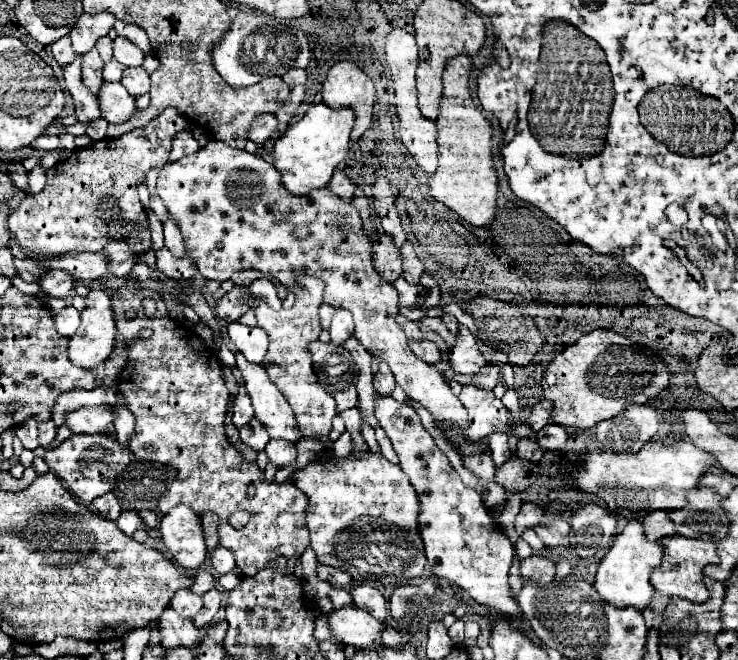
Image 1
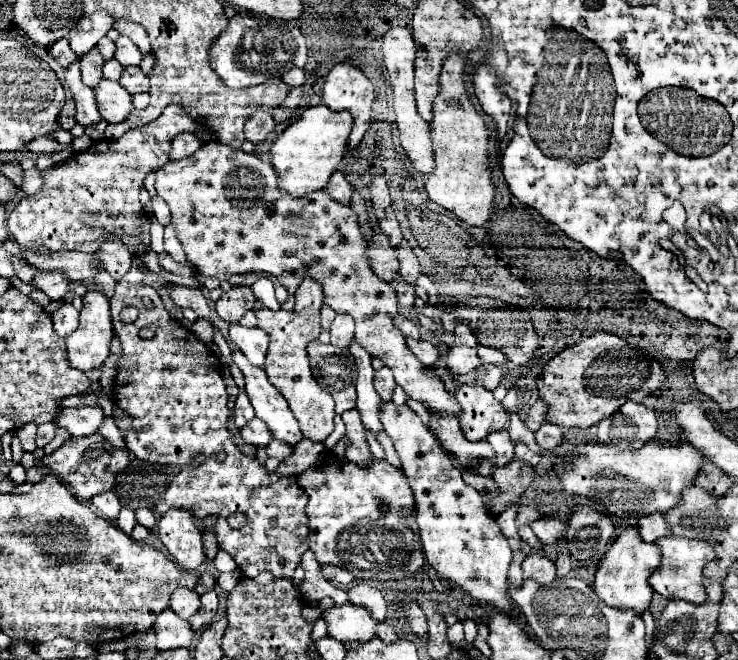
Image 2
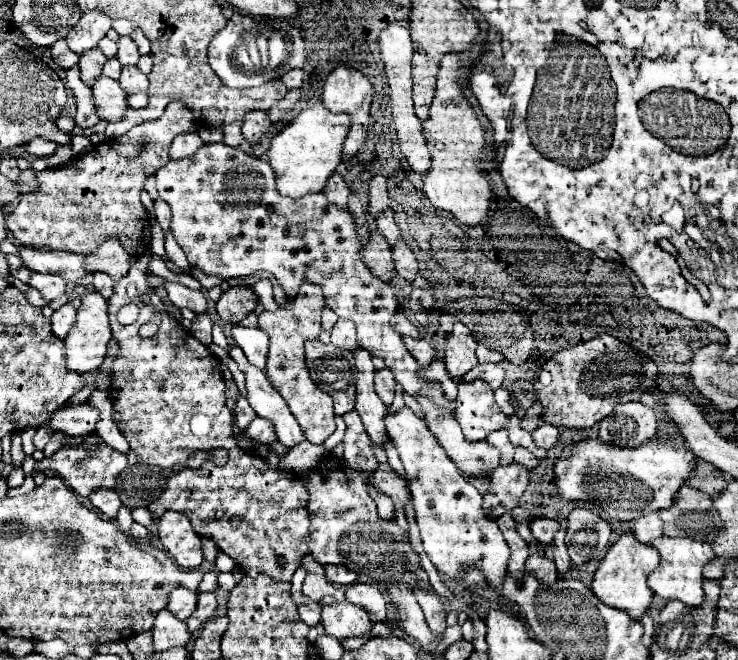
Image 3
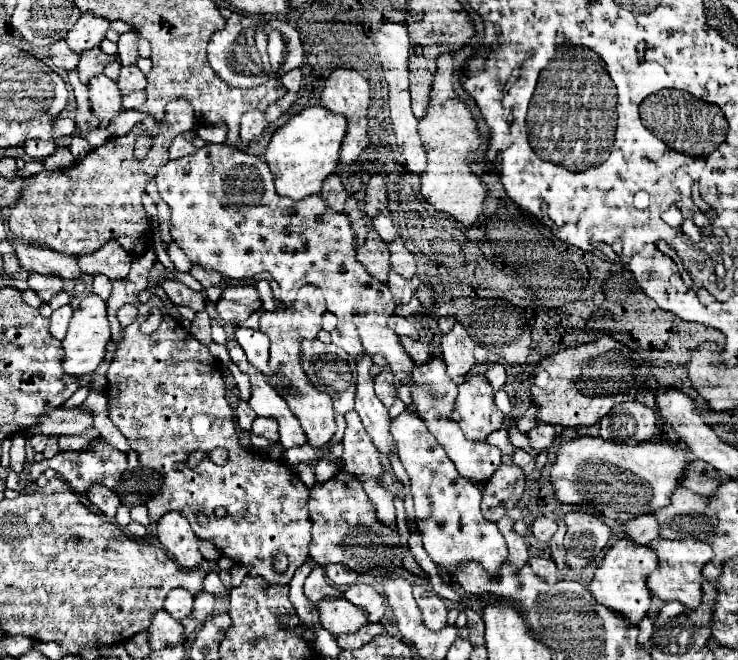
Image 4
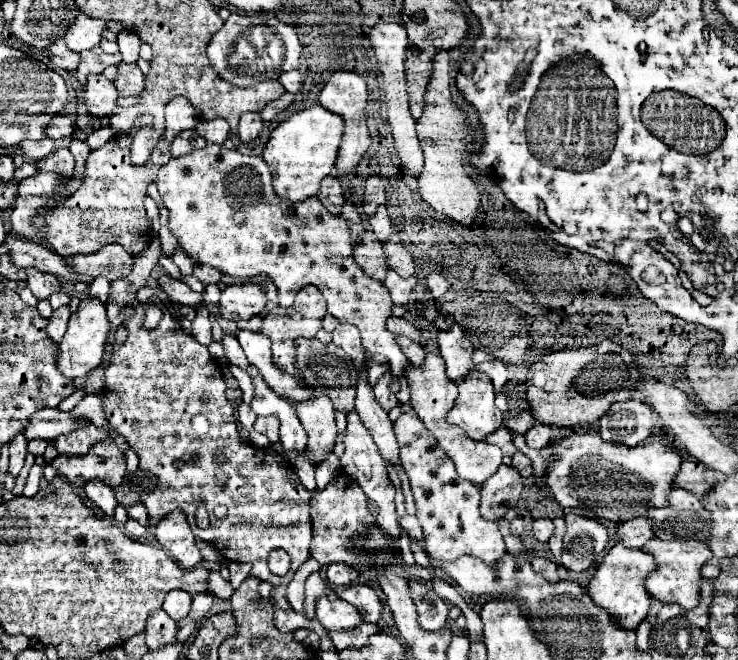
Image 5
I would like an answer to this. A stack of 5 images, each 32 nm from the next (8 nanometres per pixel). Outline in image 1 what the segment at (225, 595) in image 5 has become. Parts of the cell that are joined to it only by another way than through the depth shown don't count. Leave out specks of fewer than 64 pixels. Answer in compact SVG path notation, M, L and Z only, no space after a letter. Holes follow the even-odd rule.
M202 570L202 572L196 574L196 580L194 580L194 584L192 584L190 590L192 590L194 594L200 594L200 596L202 596L202 594L208 592L210 588L214 588L214 578L212 578L212 574L208 574L208 572Z

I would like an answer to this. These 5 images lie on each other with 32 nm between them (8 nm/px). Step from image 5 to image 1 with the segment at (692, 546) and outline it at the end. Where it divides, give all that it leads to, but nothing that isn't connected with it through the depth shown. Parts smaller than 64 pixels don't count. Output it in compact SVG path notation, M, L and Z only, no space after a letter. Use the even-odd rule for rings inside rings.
M666 536L660 540L664 548L664 558L662 564L652 572L650 584L664 596L670 598L684 598L690 602L706 602L708 600L708 588L704 586L702 570L706 564L718 562L716 546L708 540L698 540L698 538L684 538L684 536Z

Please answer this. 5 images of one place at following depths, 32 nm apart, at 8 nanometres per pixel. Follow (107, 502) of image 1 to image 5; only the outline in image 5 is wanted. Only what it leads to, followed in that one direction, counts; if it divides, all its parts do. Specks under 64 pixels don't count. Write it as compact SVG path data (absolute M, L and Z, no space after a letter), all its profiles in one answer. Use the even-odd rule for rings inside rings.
M90 480L90 482L86 482L84 492L98 508L102 508L102 512L106 516L114 514L114 508L118 506L118 502L114 498L114 492L106 484L102 484L100 480Z

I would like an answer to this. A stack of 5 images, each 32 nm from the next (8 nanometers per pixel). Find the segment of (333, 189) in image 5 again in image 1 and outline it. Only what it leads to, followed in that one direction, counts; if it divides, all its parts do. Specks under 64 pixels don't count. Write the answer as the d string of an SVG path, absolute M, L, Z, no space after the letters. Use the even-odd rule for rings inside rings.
M336 170L334 176L328 182L328 188L332 190L334 196L338 196L342 200L352 200L352 194L354 194L356 186L350 182L350 178L342 170Z

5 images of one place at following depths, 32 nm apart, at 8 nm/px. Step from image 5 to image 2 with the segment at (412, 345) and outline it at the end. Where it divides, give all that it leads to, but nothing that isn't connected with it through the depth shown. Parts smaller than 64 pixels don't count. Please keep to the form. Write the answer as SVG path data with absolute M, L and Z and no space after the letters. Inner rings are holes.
M406 338L406 346L412 350L412 354L424 364L424 366L432 366L438 362L438 348L426 340L414 340L414 338Z

